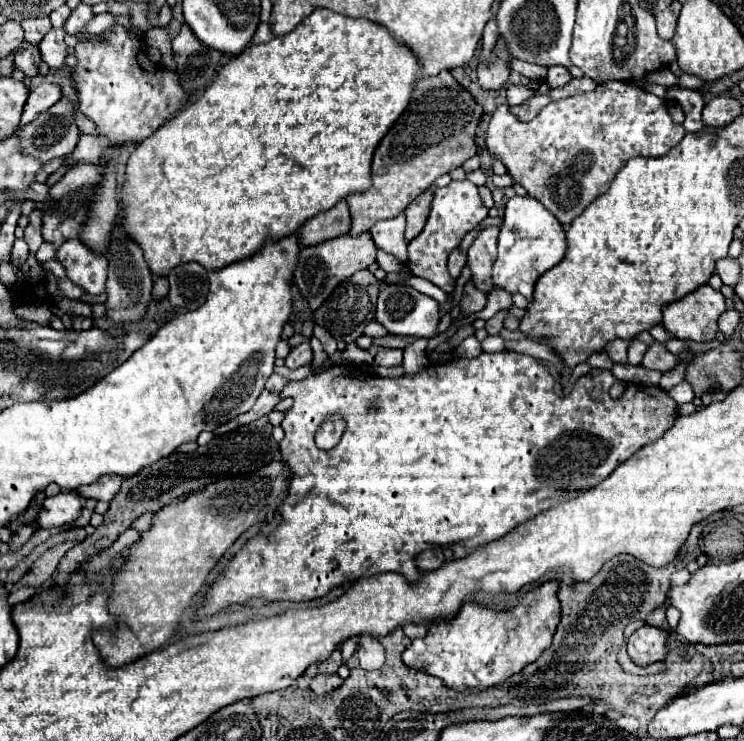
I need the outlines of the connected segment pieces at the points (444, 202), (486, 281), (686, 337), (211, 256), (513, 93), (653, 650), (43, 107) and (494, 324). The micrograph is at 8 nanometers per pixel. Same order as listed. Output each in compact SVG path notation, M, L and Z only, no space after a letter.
M467 179L451 181L447 187L437 189L425 229L413 239L413 243L407 245L407 269L415 277L423 277L423 279L435 283L445 293L451 293L455 281L447 271L447 257L453 249L459 247L465 233L471 231L483 219L487 219L487 207L483 205L477 187L471 181L467 181Z
M485 227L467 251L467 265L471 269L471 283L483 293L493 289L491 267L497 259L497 235L499 227Z
M701 285L685 299L663 307L663 327L683 341L713 341L717 319L727 311L725 297L711 285Z
M315 9L291 33L275 37L269 43L249 45L237 57L231 57L217 73L211 87L207 87L207 91L195 103L189 103L177 117L161 125L155 131L155 135L139 143L127 161L125 183L121 189L121 201L123 201L121 217L125 217L125 229L133 233L133 241L141 245L151 273L167 275L169 269L191 261L203 265L207 271L219 271L225 265L255 255L269 237L279 239L291 235L307 219L315 217L321 211L331 209L337 201L345 199L347 195L369 189L371 155L379 145L381 137L393 125L393 121L397 121L397 117L409 105L413 93L413 81L417 79L419 73L417 67L419 67L417 57L407 47L401 47L383 25L377 25L367 19L351 19L329 9Z
M511 85L507 89L507 101L509 101L509 105L521 105L529 97L533 97L533 95L537 95L537 91L533 87L527 87L527 85Z
M643 625L627 639L627 652L635 664L646 667L665 659L665 655L669 653L667 641L669 639L663 629L653 625Z
M39 85L37 89L33 89L29 93L29 99L27 99L25 107L23 107L21 125L31 123L41 113L45 113L47 109L51 109L57 99L61 99L61 89L57 85Z
M509 309L499 311L497 315L493 315L493 317L485 323L485 329L487 329L489 335L499 335L499 331L501 331L501 327L503 327L503 319L507 317L507 311L509 311Z

